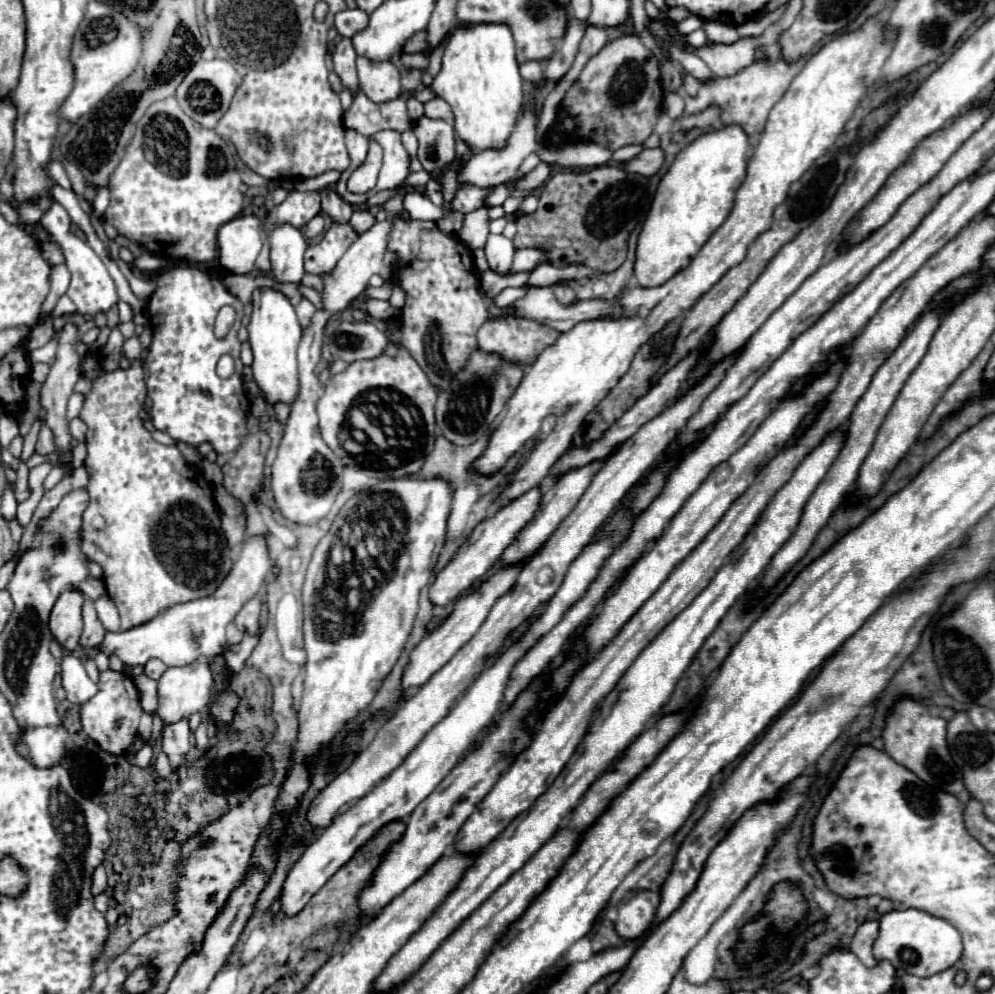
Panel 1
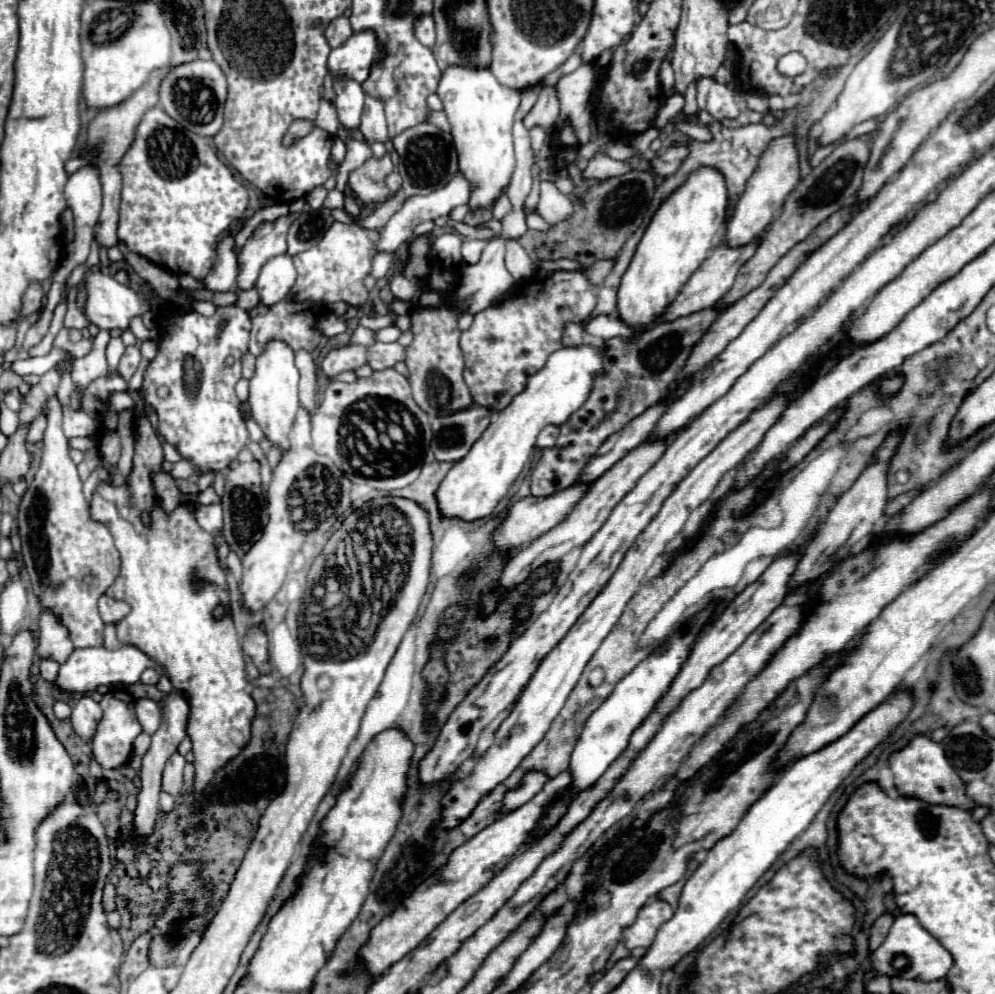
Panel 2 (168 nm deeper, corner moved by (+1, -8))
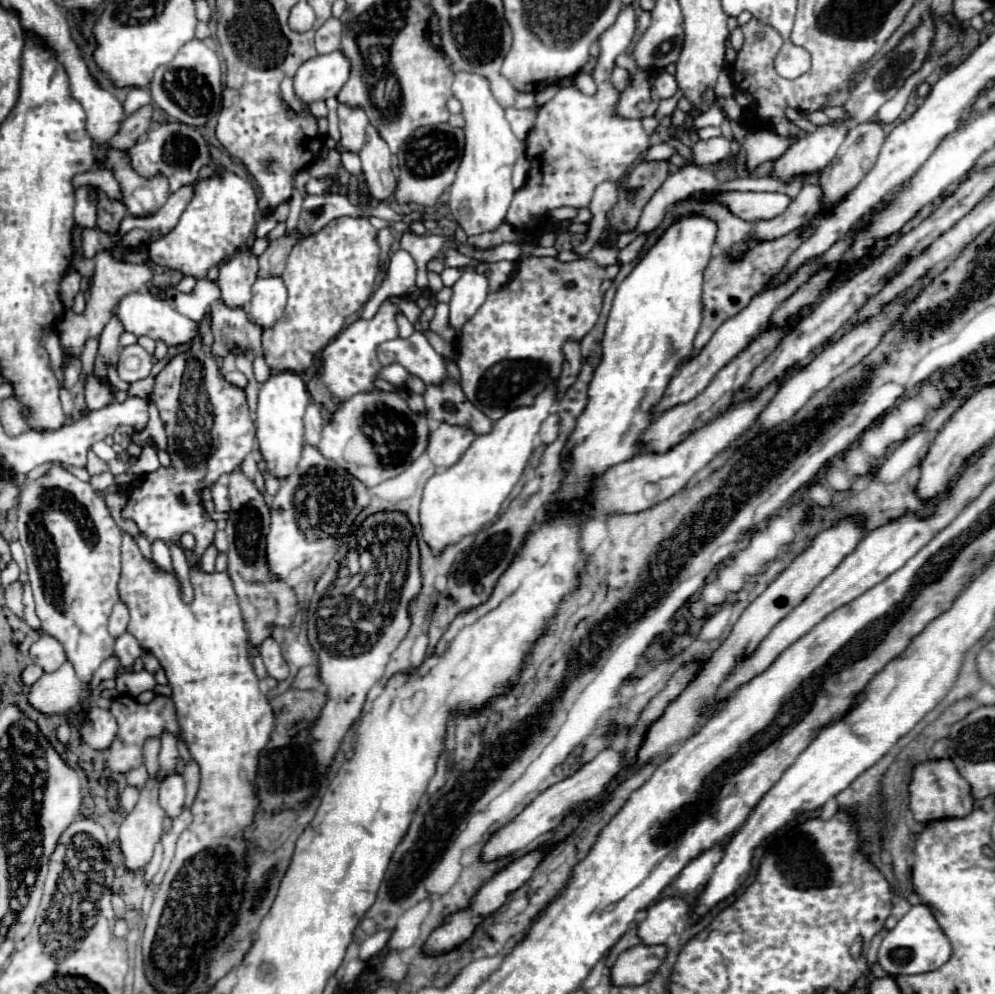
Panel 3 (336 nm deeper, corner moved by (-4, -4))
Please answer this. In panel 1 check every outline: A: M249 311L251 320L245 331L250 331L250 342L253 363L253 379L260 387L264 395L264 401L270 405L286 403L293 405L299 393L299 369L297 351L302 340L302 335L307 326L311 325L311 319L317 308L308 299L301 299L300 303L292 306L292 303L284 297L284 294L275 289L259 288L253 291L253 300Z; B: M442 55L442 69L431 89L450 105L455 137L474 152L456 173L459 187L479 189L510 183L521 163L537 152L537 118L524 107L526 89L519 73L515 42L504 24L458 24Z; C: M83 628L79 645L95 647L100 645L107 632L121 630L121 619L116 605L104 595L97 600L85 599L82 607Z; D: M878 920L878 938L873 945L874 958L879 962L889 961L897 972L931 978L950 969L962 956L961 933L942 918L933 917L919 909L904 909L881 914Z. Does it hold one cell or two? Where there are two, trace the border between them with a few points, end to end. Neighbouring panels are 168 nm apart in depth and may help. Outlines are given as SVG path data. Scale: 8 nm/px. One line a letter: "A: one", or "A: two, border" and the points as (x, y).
A: two, border (295, 306), (297, 322), (303, 331)
B: two, border (525, 108), (517, 118), (505, 145), (501, 148), (485, 148), (474, 153)
C: two, border (94, 600), (93, 604), (97, 617), (107, 631)
D: one

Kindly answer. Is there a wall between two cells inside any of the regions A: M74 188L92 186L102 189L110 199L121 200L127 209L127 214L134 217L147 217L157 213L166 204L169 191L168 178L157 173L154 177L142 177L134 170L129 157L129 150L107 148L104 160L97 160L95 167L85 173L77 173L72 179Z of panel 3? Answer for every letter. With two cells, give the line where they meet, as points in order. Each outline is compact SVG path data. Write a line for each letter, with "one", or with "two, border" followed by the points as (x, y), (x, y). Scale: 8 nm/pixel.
A: two, border (95, 167), (105, 168), (112, 173), (120, 190), (121, 199)

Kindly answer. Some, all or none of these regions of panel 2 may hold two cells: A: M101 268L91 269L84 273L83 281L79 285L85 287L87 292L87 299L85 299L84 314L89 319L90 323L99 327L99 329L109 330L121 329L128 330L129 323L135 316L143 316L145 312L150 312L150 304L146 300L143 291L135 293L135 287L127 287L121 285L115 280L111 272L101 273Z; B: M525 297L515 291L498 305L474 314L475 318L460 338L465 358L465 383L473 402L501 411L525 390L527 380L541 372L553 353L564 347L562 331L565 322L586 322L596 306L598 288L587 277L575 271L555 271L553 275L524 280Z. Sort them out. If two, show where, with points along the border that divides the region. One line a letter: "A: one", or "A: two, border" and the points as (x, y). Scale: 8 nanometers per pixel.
A: one
B: one

